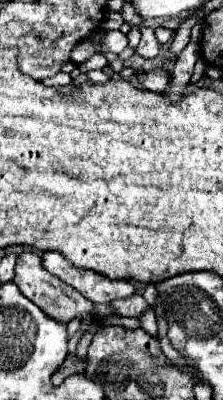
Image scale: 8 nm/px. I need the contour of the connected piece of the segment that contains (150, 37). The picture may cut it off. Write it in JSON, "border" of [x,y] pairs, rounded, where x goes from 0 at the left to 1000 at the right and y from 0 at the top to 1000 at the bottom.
{"border":[[[641,65],[632,70],[632,105],[614,115],[614,135],[641,145],[695,145],[713,135],[713,120],[722,120],[722,110],[704,105],[686,70]]]}

